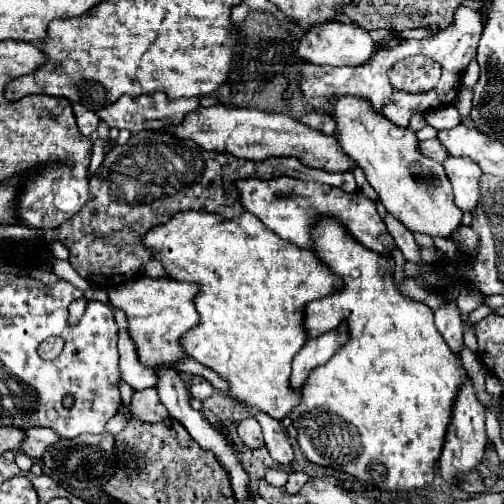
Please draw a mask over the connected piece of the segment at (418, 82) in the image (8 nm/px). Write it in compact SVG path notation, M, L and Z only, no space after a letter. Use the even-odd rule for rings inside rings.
M408 57L390 71L390 83L396 89L408 93L426 93L436 87L440 75L442 65L438 65L436 61L430 61L426 57Z

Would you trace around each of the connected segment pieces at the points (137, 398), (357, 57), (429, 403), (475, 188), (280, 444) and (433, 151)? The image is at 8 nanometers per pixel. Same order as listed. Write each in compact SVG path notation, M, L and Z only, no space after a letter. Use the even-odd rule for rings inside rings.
M150 387L144 391L134 391L128 417L158 423L158 421L168 419L168 413L166 413L166 407L158 401L158 393L154 393L154 387Z
M326 23L326 25L316 25L314 29L310 29L298 47L298 55L302 59L306 59L308 63L314 65L328 65L328 67L358 67L370 61L372 51L376 51L378 45L370 39L368 31L364 31L358 25L352 23Z
M322 219L314 227L314 239L316 255L344 279L344 289L306 305L308 335L318 337L336 329L340 321L346 319L350 341L326 365L314 369L304 383L304 399L290 413L292 423L298 429L298 447L304 451L308 461L344 471L374 489L408 493L430 487L452 419L454 401L462 385L468 381L468 373L462 367L462 361L458 361L460 357L438 333L432 309L398 293L382 255L356 245L346 229L342 229L334 219Z
M448 157L444 161L444 169L446 169L446 175L450 177L456 205L462 211L472 213L478 207L478 199L480 199L482 169L474 161L464 159L464 157L462 159L460 157Z
M252 411L252 415L256 417L256 421L262 427L268 455L278 465L284 465L284 467L290 469L294 465L294 461L296 461L296 455L294 455L294 449L290 445L290 439L288 439L286 429L282 427L282 423L274 421L268 413L262 413L262 411Z
M438 139L420 141L420 145L422 145L422 153L426 153L430 159L434 159L434 161L438 161L438 163L442 163L442 161L448 157L446 147L444 147Z

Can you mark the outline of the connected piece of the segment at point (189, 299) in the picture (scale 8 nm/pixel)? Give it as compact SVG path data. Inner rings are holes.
M138 277L134 281L116 285L110 291L110 301L126 311L128 315L128 331L130 337L136 343L138 357L146 367L154 365L168 365L178 363L180 359L186 359L186 351L180 343L182 335L194 327L198 327L200 313L196 311L196 295L198 295L196 283L182 283L174 279L150 279L150 277Z

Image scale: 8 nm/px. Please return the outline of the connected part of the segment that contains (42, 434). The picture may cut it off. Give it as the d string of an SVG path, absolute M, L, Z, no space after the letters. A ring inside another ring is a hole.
M34 427L26 431L26 441L22 441L22 451L30 457L30 459L42 459L46 449L56 447L56 443L60 441L60 437L46 427Z

